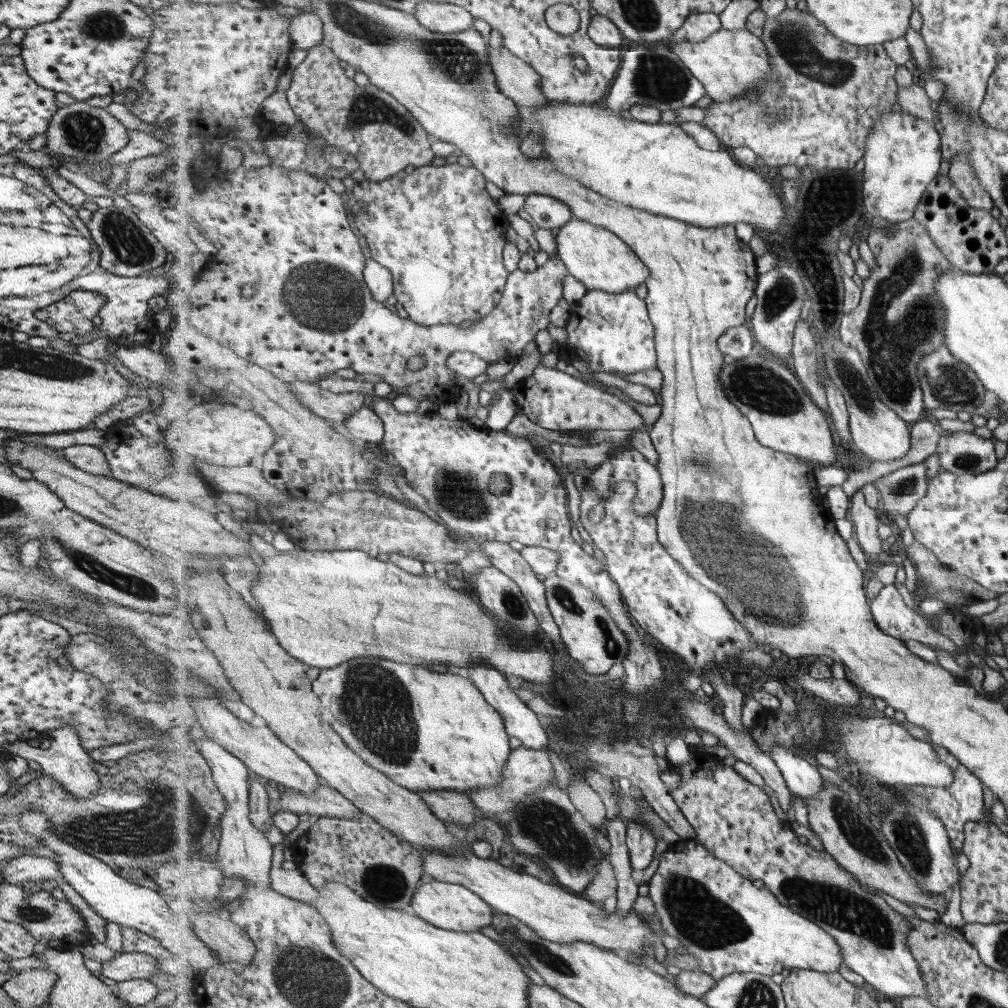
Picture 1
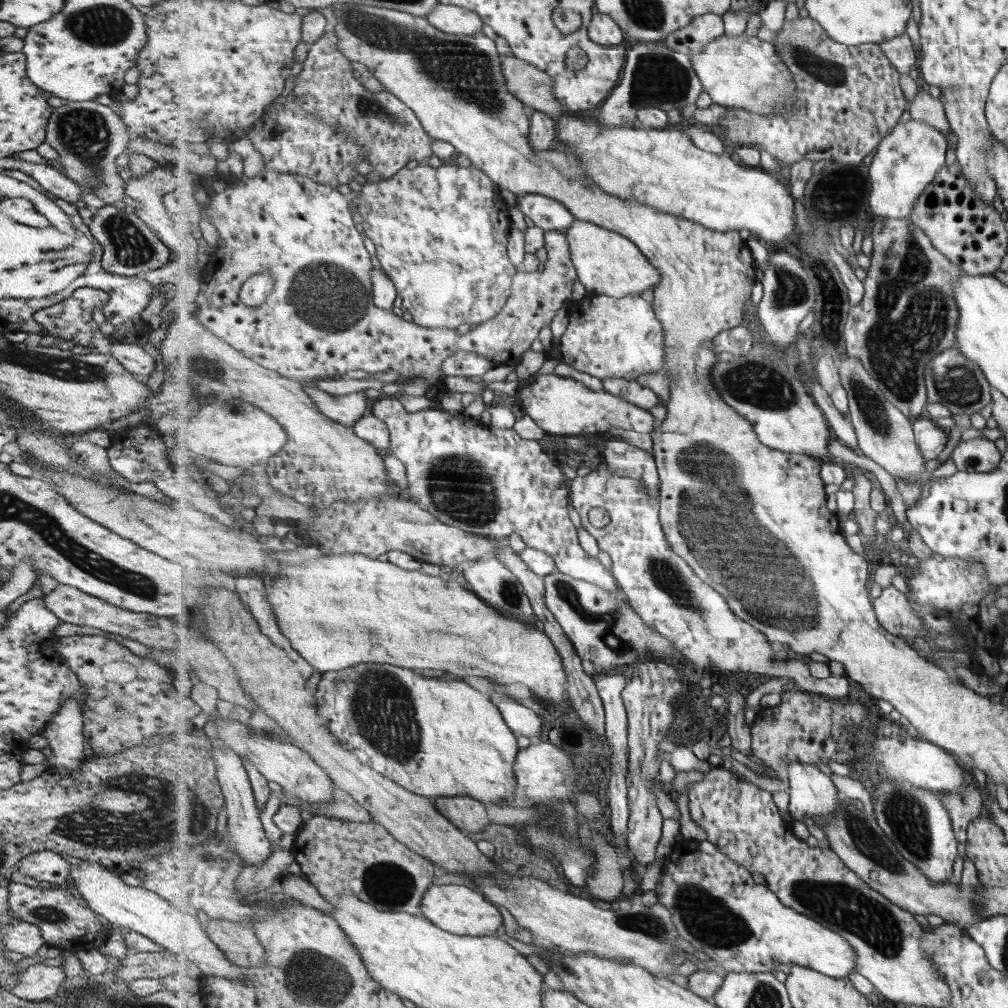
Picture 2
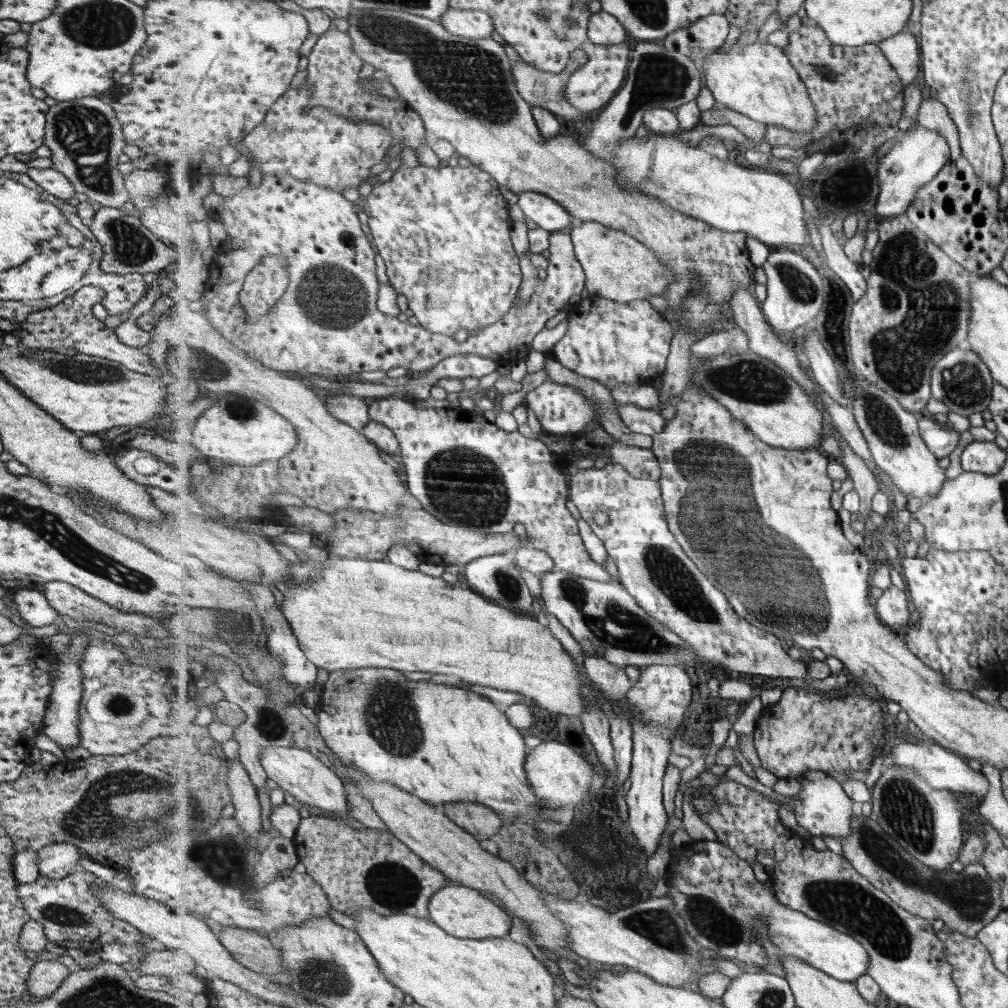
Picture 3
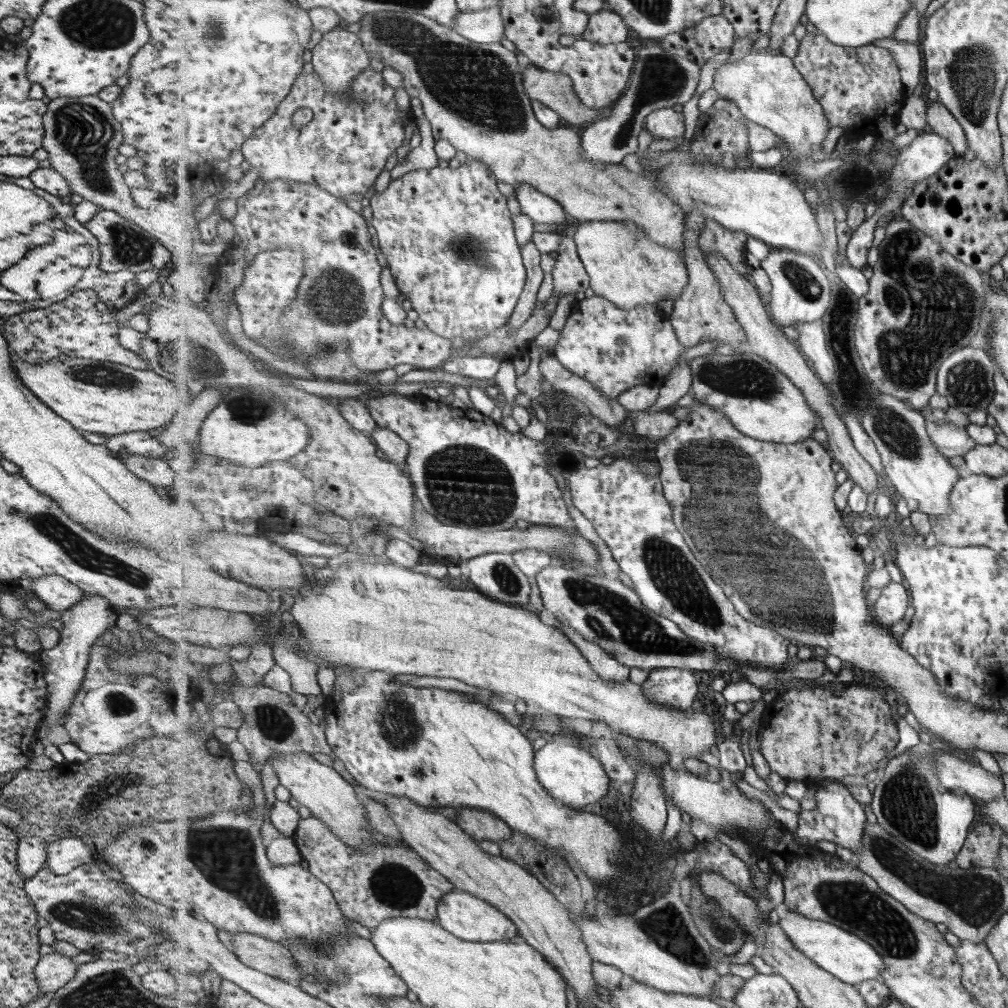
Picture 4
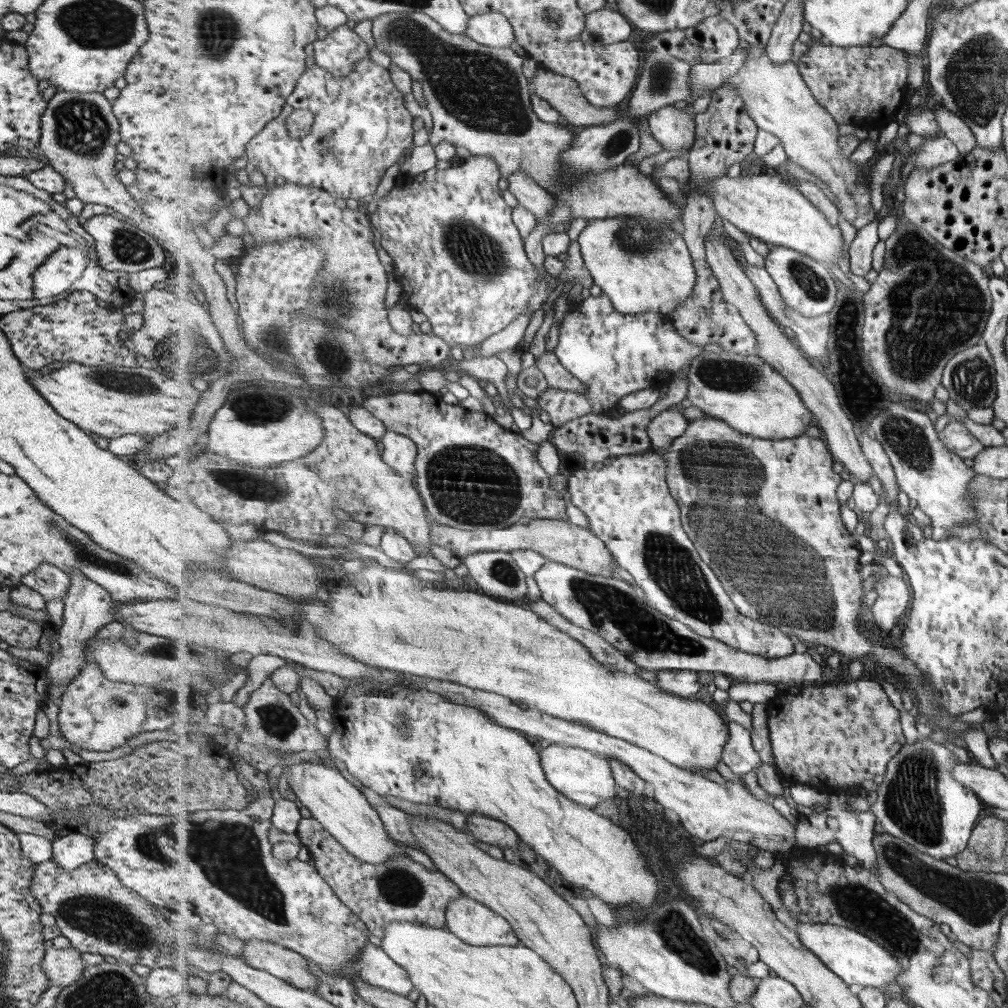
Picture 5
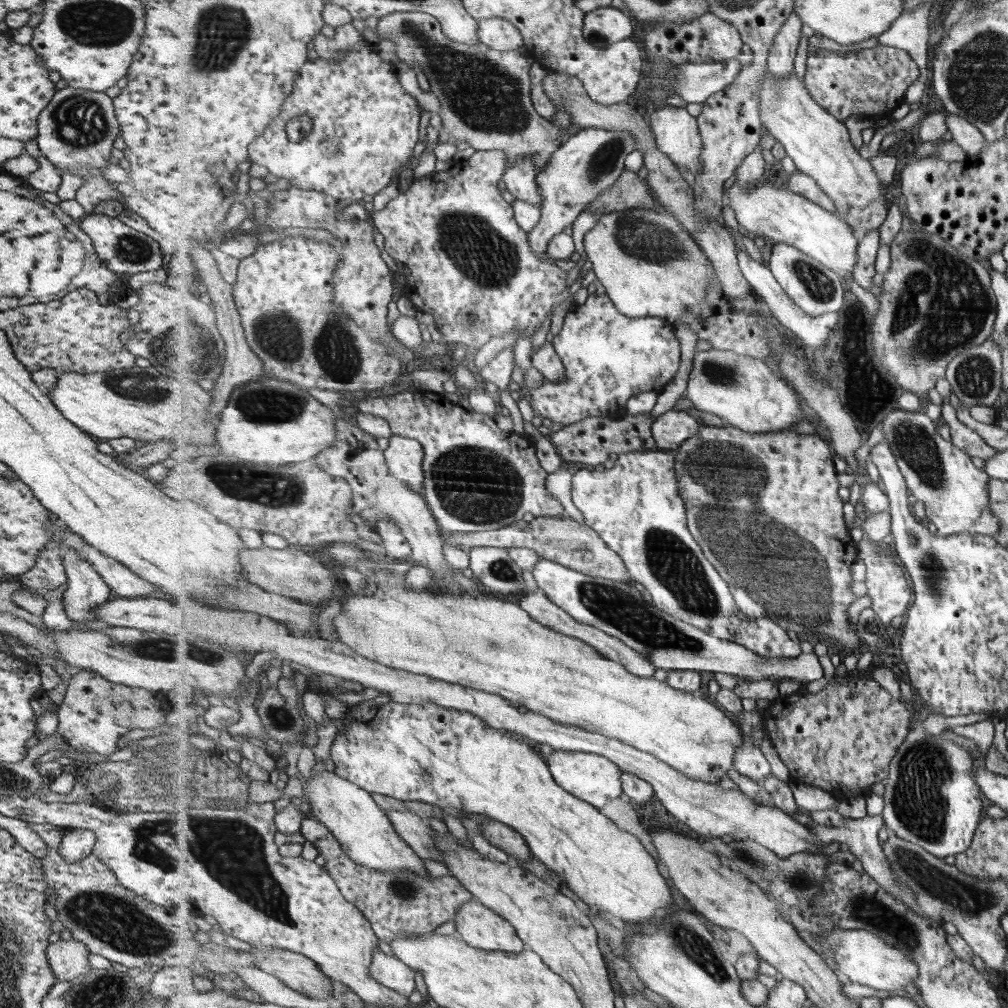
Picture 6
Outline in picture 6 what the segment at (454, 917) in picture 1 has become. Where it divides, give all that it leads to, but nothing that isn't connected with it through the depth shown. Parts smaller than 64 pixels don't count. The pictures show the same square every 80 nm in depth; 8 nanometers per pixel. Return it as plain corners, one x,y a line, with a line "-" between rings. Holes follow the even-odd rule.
477,899
460,908
454,922
464,942
481,950
521,952
528,948
508,919

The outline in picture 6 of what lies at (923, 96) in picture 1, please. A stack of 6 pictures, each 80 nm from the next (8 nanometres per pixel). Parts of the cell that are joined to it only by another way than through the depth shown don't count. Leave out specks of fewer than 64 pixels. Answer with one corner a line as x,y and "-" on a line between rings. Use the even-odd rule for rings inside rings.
948,113
947,124
952,140
967,151
968,158
974,159
977,154
983,152
983,148
991,144
975,123
969,122
962,116

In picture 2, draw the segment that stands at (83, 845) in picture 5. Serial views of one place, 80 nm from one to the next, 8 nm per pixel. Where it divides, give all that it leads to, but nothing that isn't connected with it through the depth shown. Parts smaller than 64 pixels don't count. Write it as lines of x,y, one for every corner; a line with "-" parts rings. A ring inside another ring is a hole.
40,850
19,859
15,869
36,881
43,880
59,886
59,883
64,883
70,874
70,863
55,851

